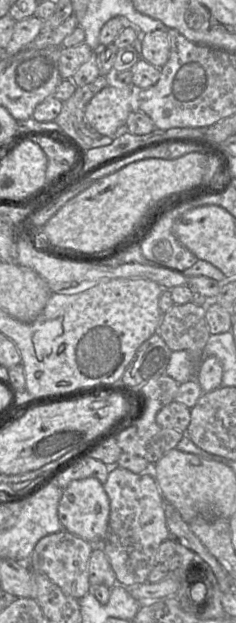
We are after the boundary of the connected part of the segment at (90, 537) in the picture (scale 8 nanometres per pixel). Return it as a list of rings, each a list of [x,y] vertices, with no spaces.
[[[96,478],[74,480],[63,489],[58,505],[58,517],[63,528],[93,544],[100,544],[108,530],[110,500],[104,485]]]

